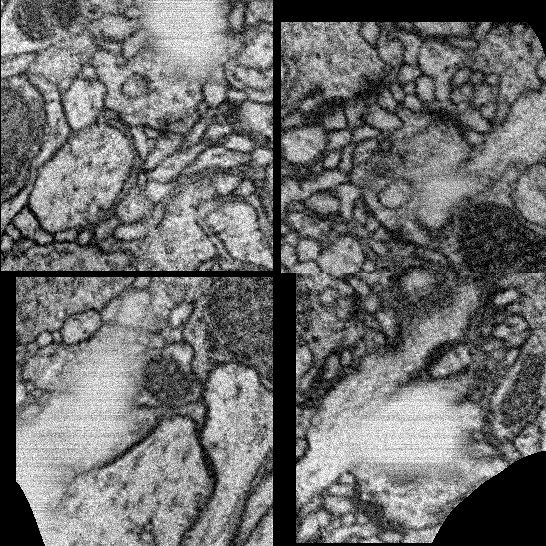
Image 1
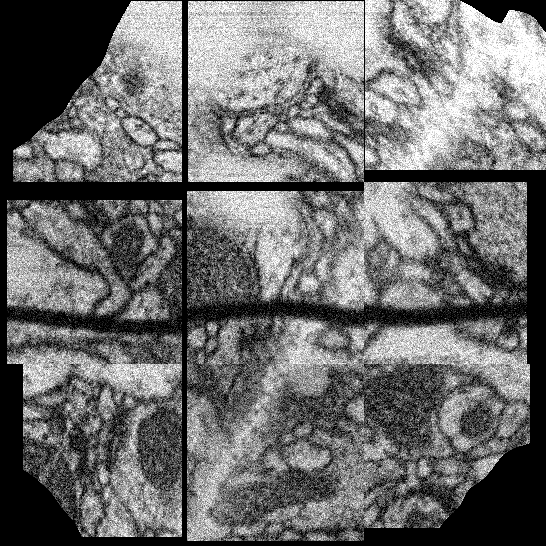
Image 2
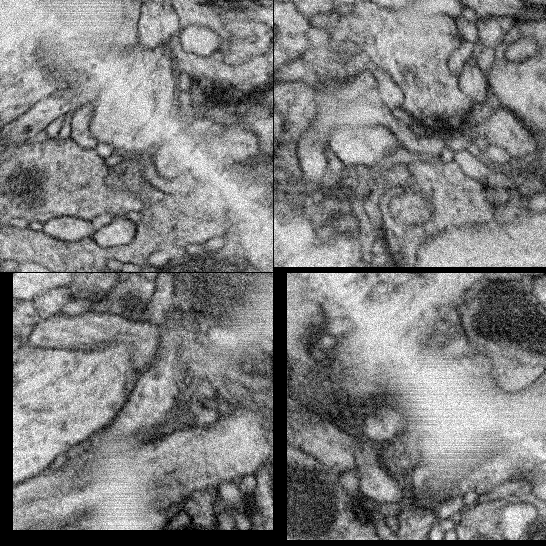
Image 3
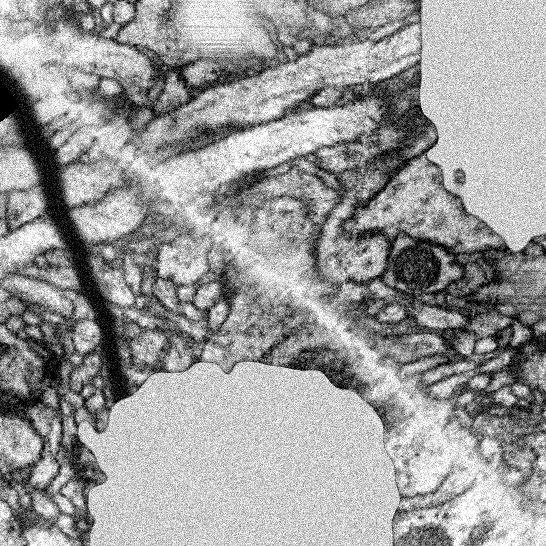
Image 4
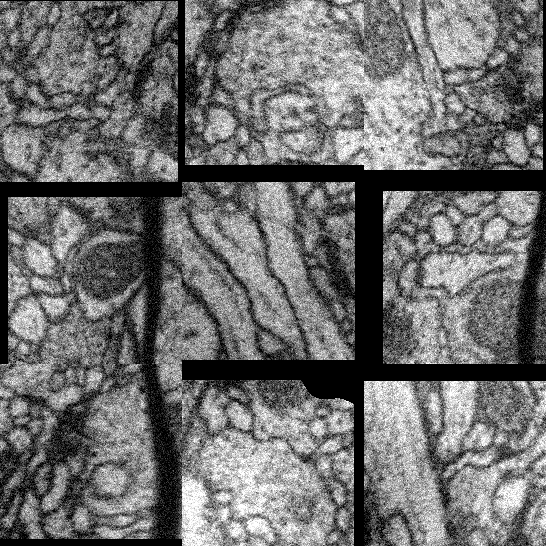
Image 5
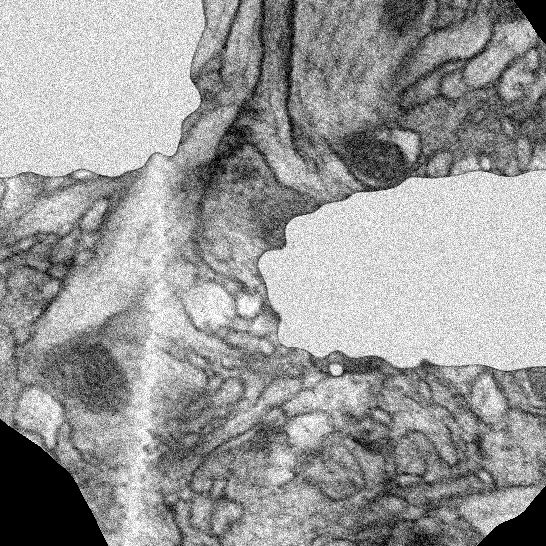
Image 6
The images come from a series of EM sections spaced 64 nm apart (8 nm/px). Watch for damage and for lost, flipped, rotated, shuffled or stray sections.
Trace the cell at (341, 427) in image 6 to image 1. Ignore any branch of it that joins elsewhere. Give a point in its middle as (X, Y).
(255, 119)

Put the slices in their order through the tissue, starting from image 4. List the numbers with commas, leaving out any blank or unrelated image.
4, 6, 5, 1, 2, 3

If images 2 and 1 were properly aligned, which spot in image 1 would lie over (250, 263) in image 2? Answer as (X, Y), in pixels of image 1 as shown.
(240, 266)

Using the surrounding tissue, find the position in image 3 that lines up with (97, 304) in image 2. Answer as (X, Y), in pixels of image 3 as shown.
(135, 354)

